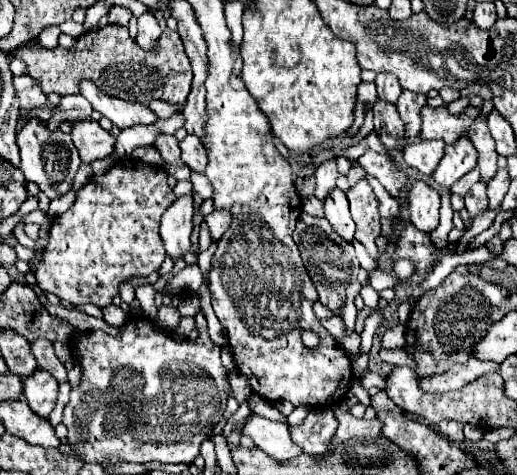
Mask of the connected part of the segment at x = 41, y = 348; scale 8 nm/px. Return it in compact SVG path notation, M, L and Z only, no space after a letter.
M39 338L39 342L31 342L31 352L39 364L39 368L47 370L49 374L53 374L57 378L57 382L65 382L67 380L67 370L65 366L57 360L55 356L55 350L53 350L53 344L49 340L43 340Z

